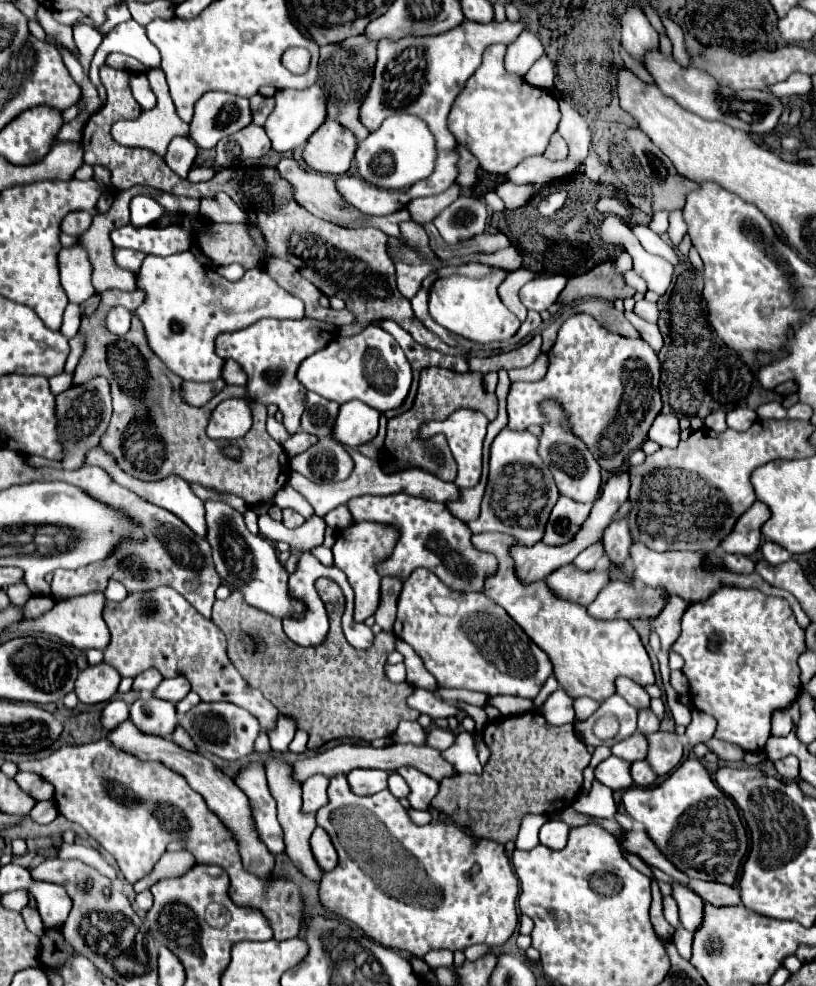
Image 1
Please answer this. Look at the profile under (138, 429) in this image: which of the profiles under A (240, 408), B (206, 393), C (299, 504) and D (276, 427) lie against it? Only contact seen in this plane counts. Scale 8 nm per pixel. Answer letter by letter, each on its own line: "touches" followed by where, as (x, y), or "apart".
A: touches (214, 410)
B: touches (193, 405)
C: touches (265, 500)
D: touches (269, 434)

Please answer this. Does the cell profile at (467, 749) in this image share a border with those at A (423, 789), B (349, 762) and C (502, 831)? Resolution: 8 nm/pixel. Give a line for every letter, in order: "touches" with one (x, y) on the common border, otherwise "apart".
A: apart
B: touches (447, 761)
C: touches (471, 773)

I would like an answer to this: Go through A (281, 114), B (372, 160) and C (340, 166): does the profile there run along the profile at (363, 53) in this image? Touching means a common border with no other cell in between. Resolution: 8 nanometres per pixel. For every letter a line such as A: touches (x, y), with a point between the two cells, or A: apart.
A: touches (326, 98)
B: touches (365, 137)
C: touches (345, 126)

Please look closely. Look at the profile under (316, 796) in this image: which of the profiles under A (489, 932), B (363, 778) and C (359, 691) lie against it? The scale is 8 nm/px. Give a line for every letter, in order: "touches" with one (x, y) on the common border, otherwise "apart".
A: touches (327, 797)
B: apart
C: apart

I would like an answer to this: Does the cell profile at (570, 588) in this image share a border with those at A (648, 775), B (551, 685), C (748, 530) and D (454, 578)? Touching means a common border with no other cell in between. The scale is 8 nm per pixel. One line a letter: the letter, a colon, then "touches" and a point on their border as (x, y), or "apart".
A: apart
B: apart
C: apart
D: apart

